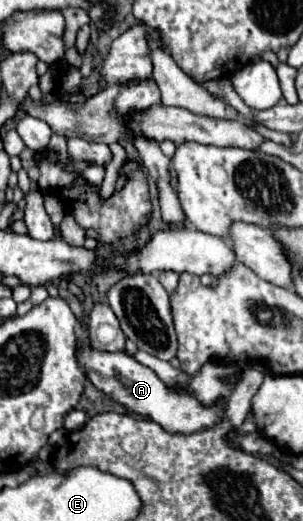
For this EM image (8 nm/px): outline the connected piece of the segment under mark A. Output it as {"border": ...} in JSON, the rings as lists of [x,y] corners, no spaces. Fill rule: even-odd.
{"border":[[[85,328],[81,330],[77,354],[79,354],[79,362],[85,366],[87,378],[91,380],[91,384],[95,388],[105,392],[113,402],[125,406],[127,410],[151,418],[153,422],[157,422],[159,426],[163,426],[171,434],[185,434],[187,436],[187,434],[203,432],[203,430],[209,430],[225,420],[225,414],[223,414],[227,410],[225,400],[217,400],[215,404],[205,406],[197,400],[195,394],[187,392],[185,388],[167,386],[151,368],[139,364],[133,356],[129,356],[125,352],[99,352],[99,350],[89,348]],[[105,372],[125,372],[125,376],[111,380],[111,378],[105,378]]]}

